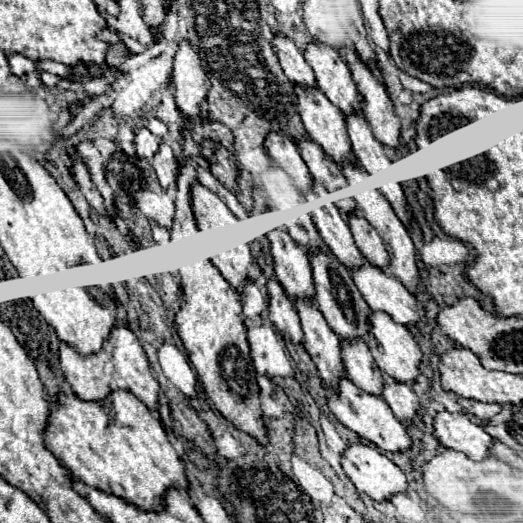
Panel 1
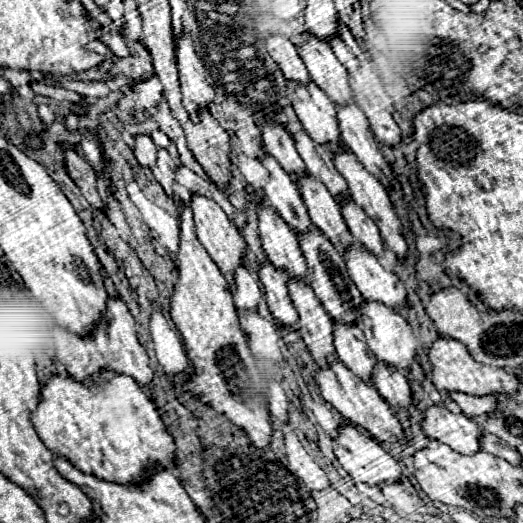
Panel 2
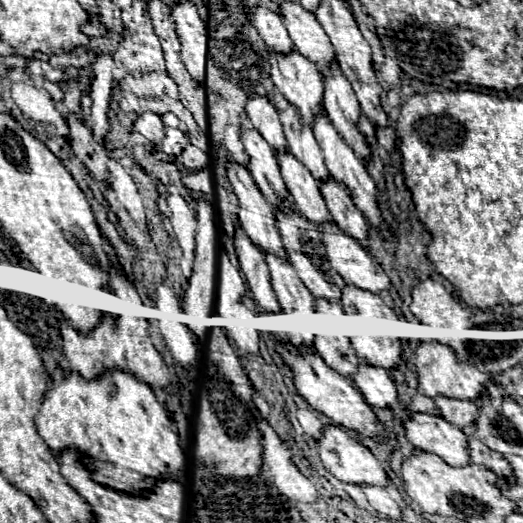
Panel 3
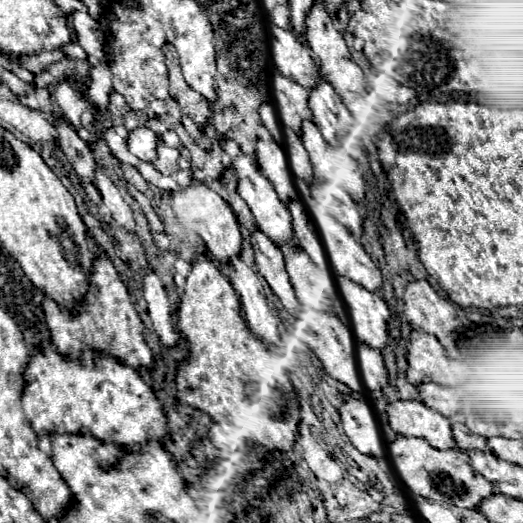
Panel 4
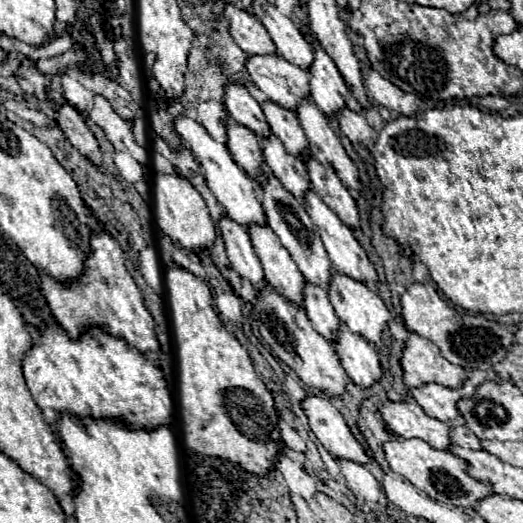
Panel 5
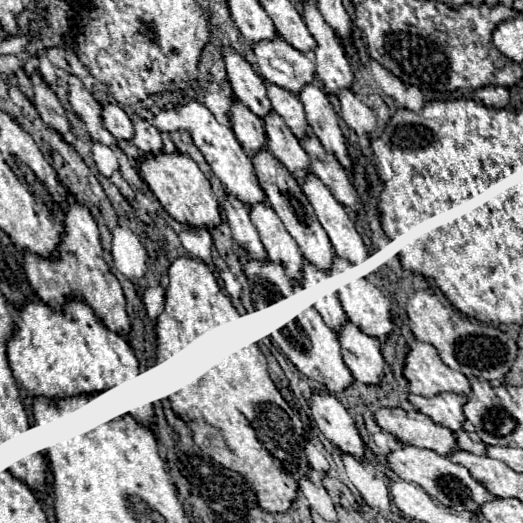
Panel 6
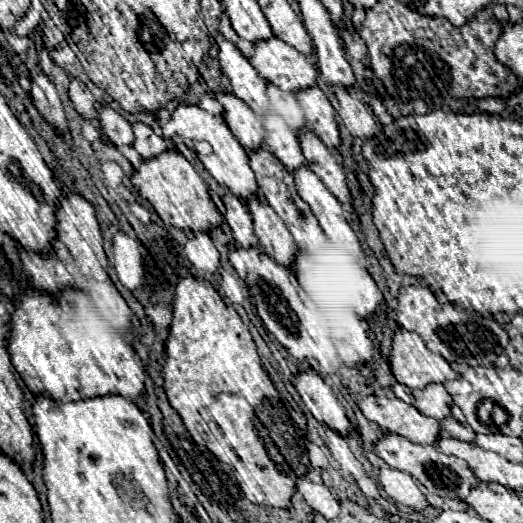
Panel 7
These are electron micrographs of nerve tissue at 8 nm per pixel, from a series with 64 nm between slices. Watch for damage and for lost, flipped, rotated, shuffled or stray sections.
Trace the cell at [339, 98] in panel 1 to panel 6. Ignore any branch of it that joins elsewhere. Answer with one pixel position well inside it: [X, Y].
[289, 24]

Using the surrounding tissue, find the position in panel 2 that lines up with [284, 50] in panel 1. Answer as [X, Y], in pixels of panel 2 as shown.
[286, 55]

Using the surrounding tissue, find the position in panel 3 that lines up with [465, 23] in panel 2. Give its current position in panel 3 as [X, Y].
[460, 11]

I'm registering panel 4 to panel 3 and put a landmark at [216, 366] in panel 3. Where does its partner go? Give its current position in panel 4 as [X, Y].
[245, 365]

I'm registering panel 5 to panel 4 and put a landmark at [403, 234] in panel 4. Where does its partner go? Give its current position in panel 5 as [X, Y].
[408, 237]

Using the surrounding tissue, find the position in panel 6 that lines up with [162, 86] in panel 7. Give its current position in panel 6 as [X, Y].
[158, 79]

